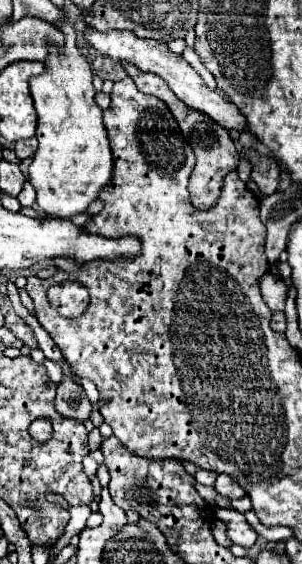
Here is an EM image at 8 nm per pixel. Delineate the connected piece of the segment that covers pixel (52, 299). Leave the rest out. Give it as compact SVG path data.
M79 283L53 285L47 291L47 299L61 317L79 317L89 305L89 293Z

